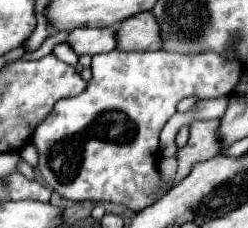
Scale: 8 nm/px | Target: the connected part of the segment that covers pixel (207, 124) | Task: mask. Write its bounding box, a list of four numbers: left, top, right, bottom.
[177,120,223,182]

